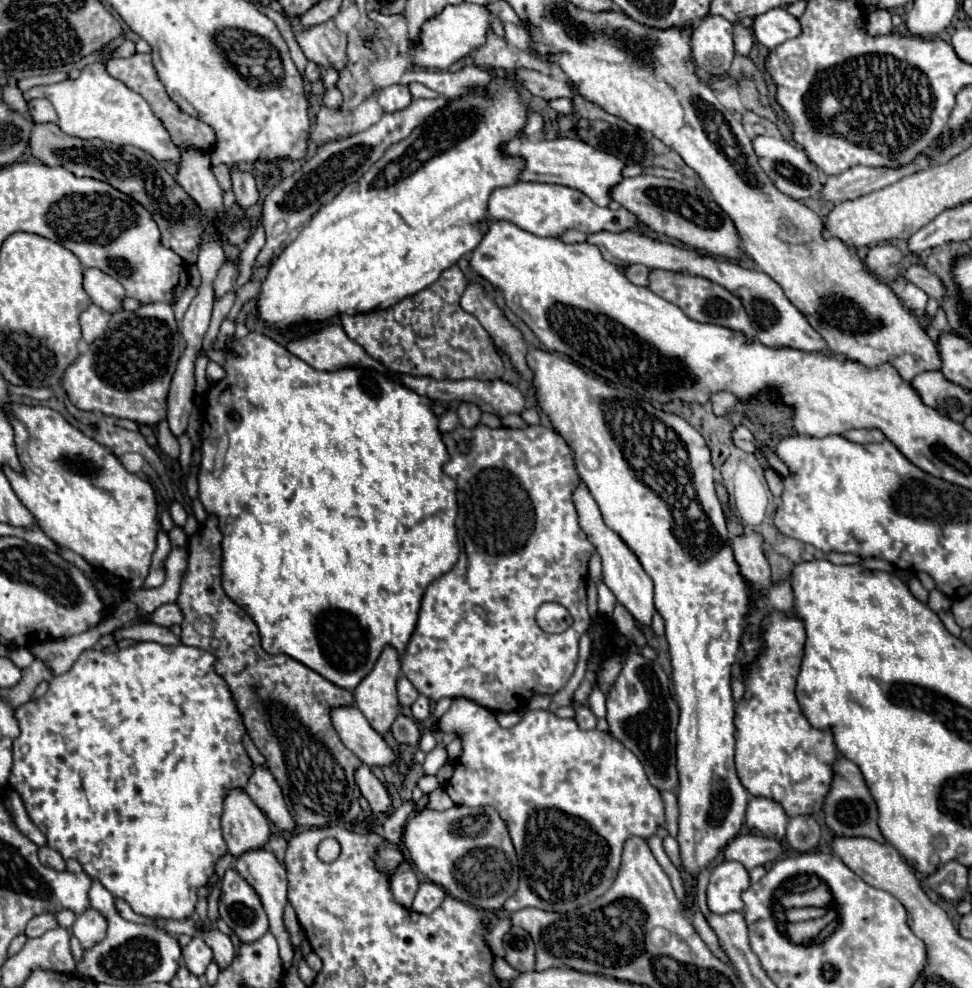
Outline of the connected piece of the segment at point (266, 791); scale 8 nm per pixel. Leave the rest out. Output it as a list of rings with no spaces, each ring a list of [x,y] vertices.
[[[253,764],[253,772],[249,776],[249,782],[245,786],[251,800],[267,814],[267,818],[279,828],[279,830],[293,830],[295,822],[285,806],[283,794],[279,784],[275,782],[273,774],[259,764]]]

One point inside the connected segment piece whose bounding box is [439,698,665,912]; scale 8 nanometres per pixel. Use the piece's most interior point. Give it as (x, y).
(570, 798)

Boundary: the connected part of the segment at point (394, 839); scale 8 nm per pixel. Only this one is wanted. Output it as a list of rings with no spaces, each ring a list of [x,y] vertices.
[[[423,796],[421,800],[417,802],[411,802],[411,804],[401,804],[391,816],[385,818],[383,822],[383,836],[397,848],[401,850],[401,836],[403,836],[403,826],[405,826],[405,820],[411,812],[417,812],[421,808],[425,808],[427,804],[427,796]]]

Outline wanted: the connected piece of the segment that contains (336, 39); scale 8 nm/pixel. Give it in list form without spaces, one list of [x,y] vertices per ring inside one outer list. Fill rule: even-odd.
[[[283,14],[287,20],[291,20],[291,28],[295,28],[297,32],[297,42],[303,50],[303,54],[307,56],[307,60],[321,64],[325,68],[335,66],[337,70],[341,70],[345,66],[345,34],[337,32],[333,20],[325,22],[325,24],[317,24],[311,28],[305,28],[299,20],[299,16],[287,16]]]

